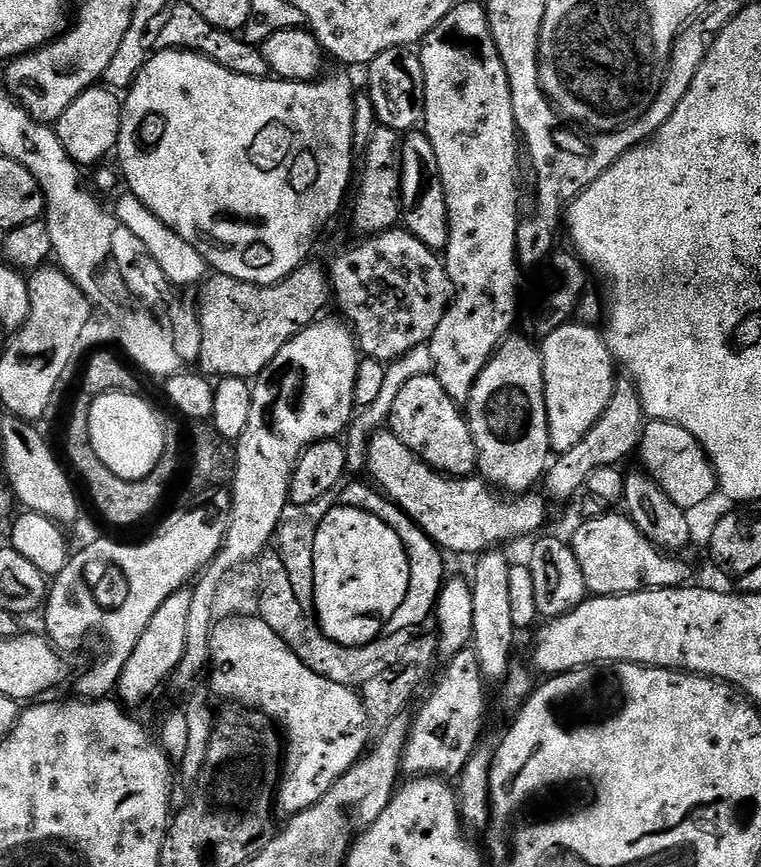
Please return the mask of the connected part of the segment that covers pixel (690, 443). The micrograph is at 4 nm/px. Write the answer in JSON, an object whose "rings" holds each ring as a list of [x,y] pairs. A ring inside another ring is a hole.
{"rings":[[[648,420],[643,434],[640,435],[639,456],[639,467],[662,488],[670,502],[674,502],[679,508],[700,508],[712,495],[717,495],[716,472],[708,460],[708,455],[694,438],[694,434],[690,434],[690,430],[674,426],[674,422]]]}

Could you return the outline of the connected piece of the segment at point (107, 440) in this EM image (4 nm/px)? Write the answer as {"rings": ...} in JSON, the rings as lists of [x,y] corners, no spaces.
{"rings":[[[109,390],[88,405],[88,433],[94,454],[123,480],[146,478],[166,455],[164,428],[156,412],[140,396],[131,396],[128,390]]]}

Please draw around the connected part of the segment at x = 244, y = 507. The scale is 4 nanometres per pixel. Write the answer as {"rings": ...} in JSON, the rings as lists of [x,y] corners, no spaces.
{"rings":[[[321,318],[299,332],[278,350],[270,366],[266,366],[251,385],[250,418],[234,444],[236,471],[230,481],[232,492],[224,545],[191,589],[186,650],[182,662],[172,671],[171,687],[180,692],[187,693],[188,683],[209,667],[214,625],[211,607],[220,579],[235,567],[259,561],[273,543],[278,518],[282,518],[282,510],[290,503],[288,491],[300,453],[319,440],[337,439],[352,420],[352,387],[362,356],[351,327],[336,320]]]}

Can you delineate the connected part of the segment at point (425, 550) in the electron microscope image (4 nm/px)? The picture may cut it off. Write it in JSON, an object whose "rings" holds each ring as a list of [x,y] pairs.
{"rings":[[[345,483],[339,489],[339,507],[357,508],[366,514],[374,514],[374,518],[386,522],[398,534],[398,538],[402,540],[402,546],[406,550],[406,558],[410,566],[410,582],[406,590],[406,598],[402,598],[402,606],[398,606],[398,610],[394,610],[394,615],[385,622],[384,632],[389,636],[399,632],[411,633],[412,628],[426,623],[427,620],[429,623],[433,619],[436,603],[446,583],[446,575],[444,576],[445,553],[393,500],[389,500],[383,492],[377,490],[371,483],[347,484]]]}

